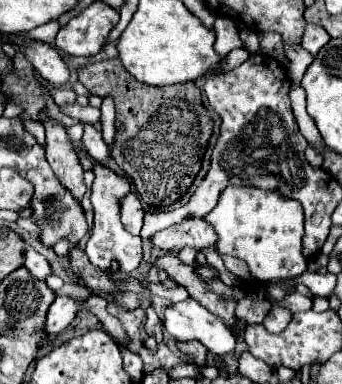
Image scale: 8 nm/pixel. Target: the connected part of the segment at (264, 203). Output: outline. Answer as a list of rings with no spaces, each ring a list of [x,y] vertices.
[[[227,188],[219,204],[205,216],[219,234],[217,252],[243,258],[255,280],[295,278],[307,270],[307,258],[301,254],[303,208],[299,202],[259,188]]]

